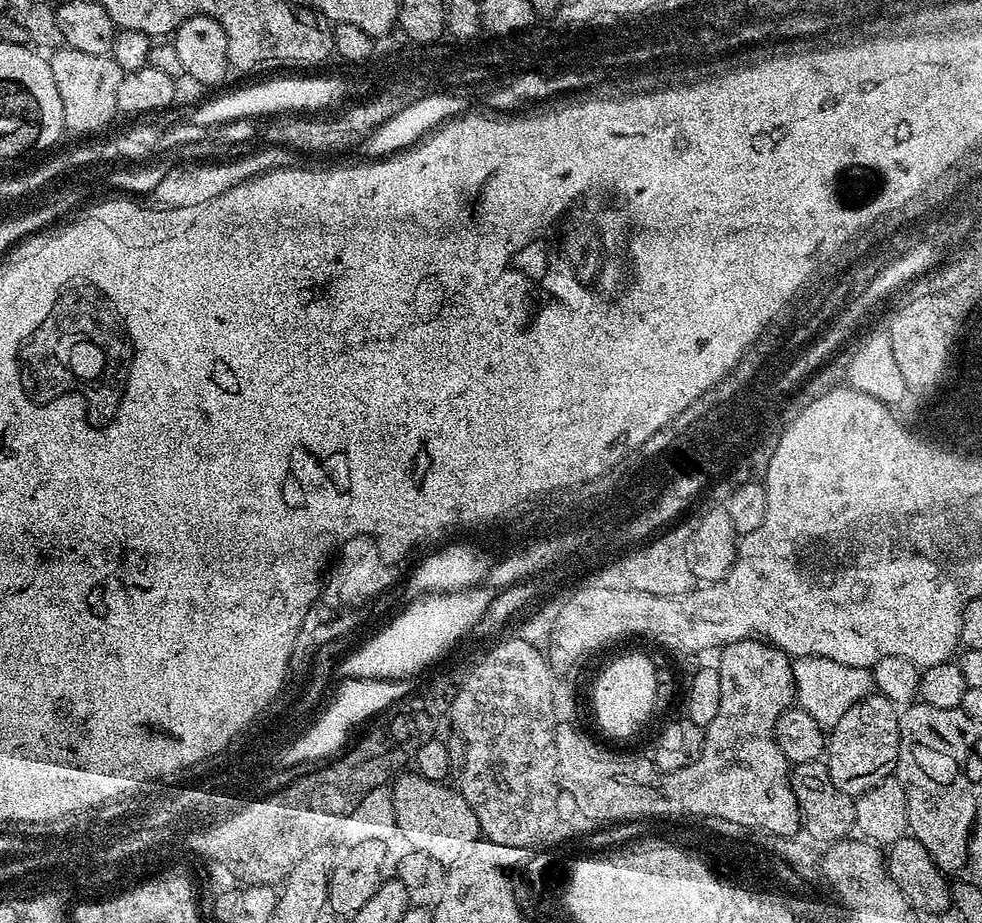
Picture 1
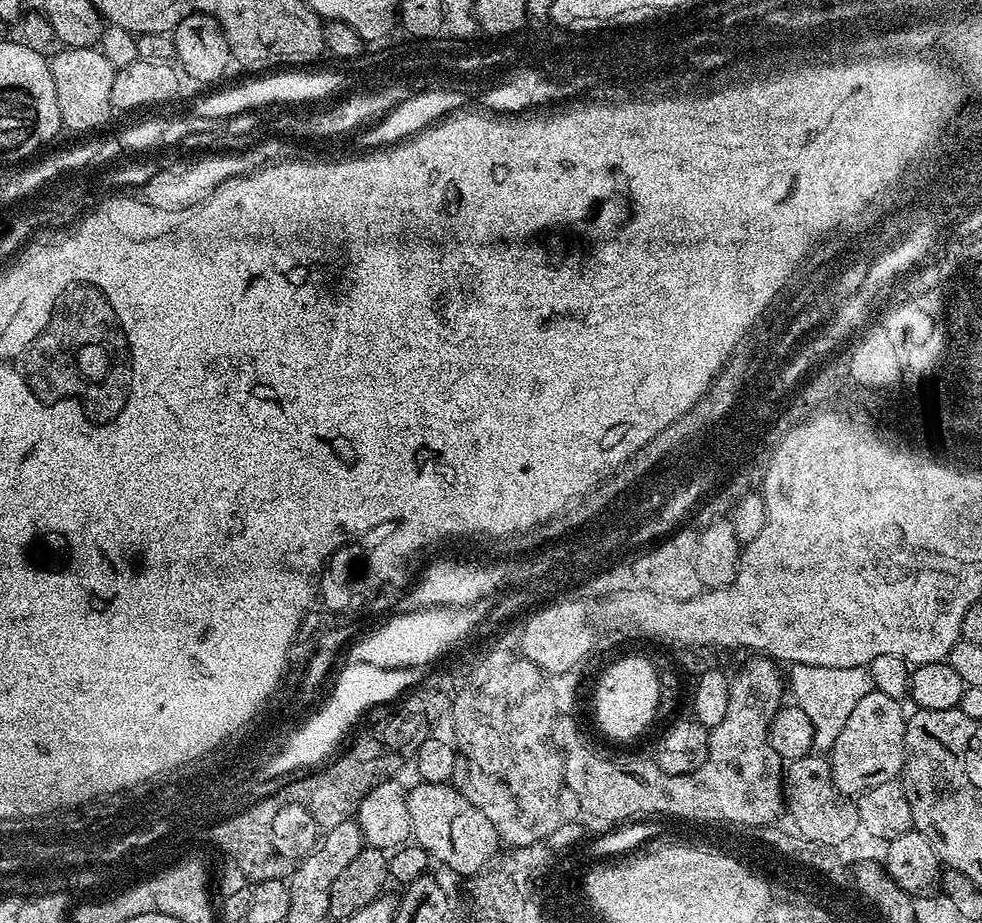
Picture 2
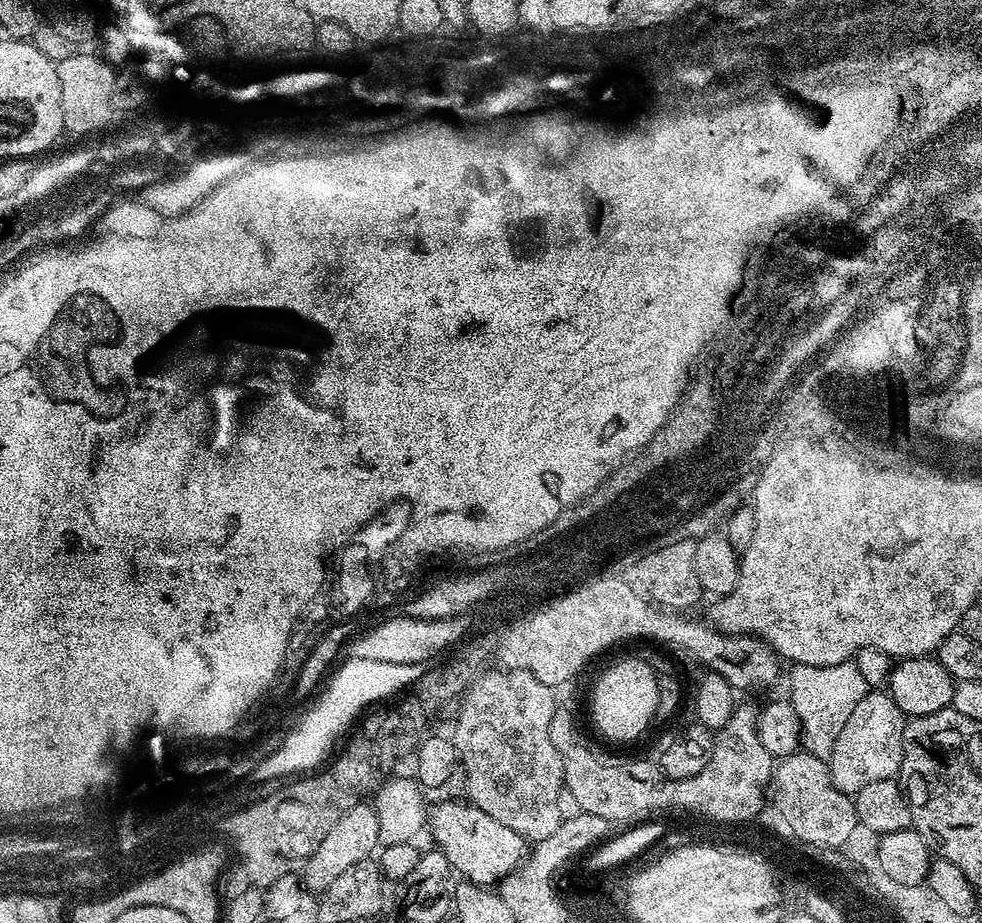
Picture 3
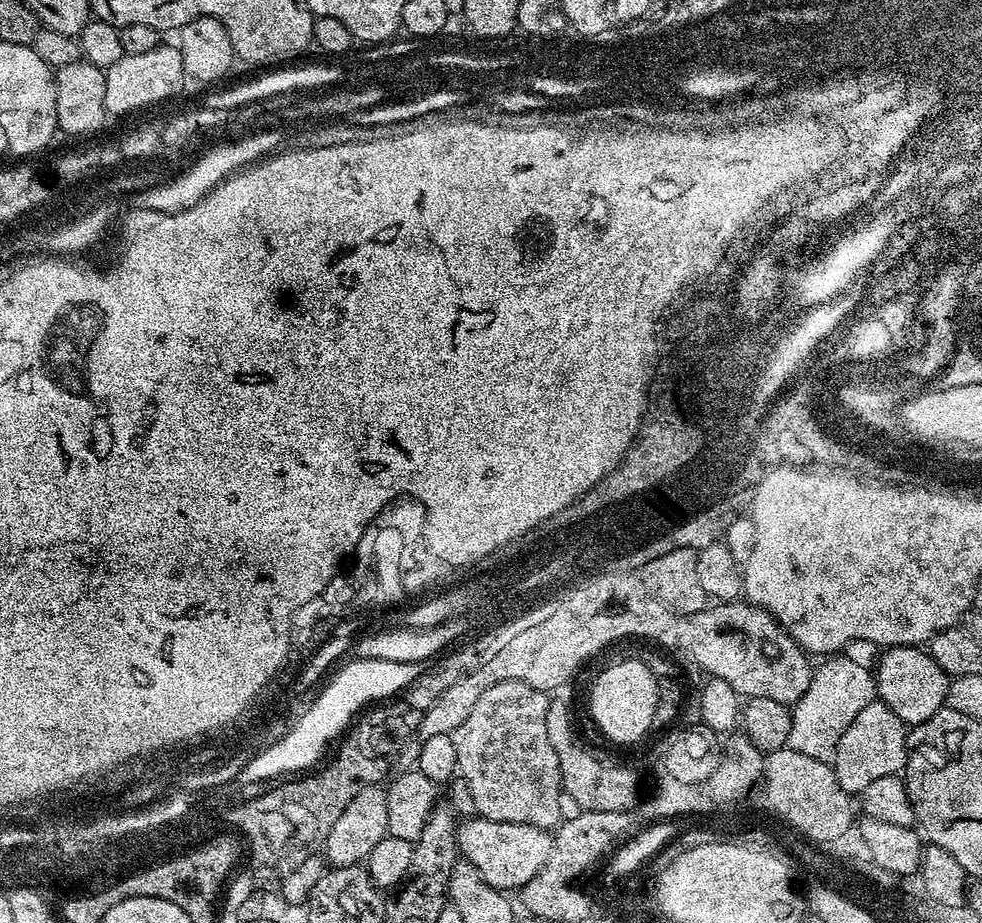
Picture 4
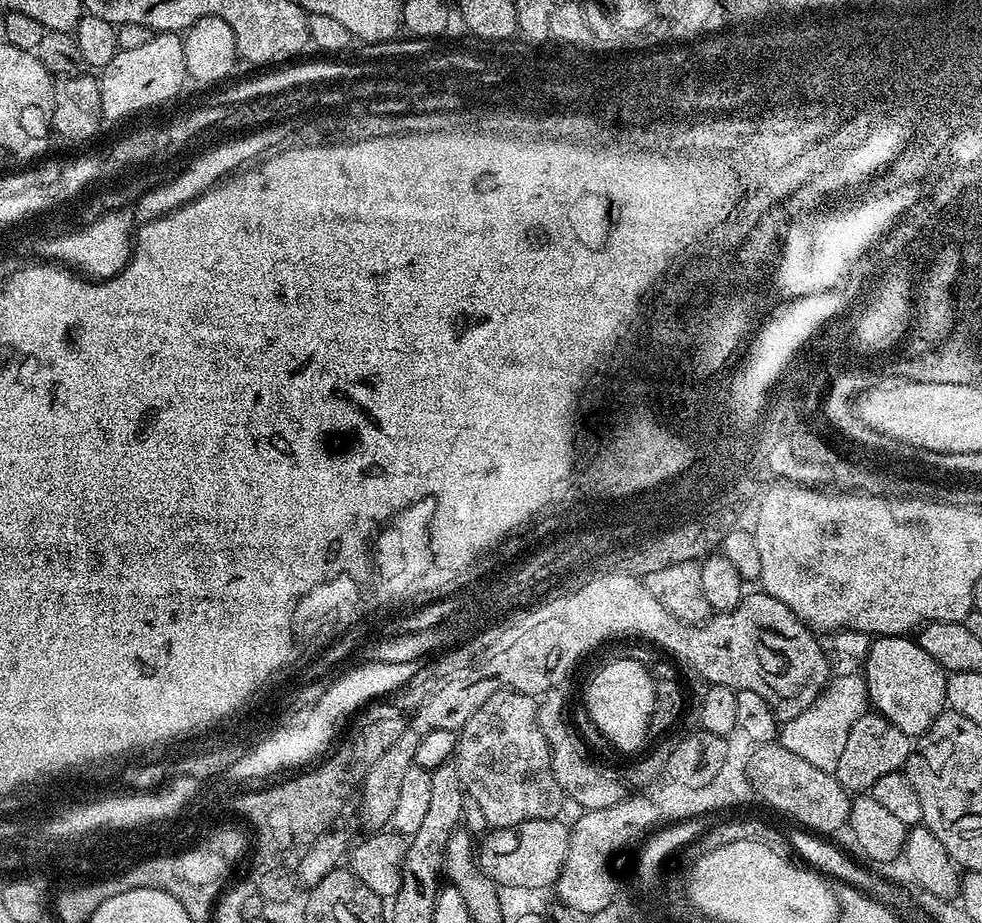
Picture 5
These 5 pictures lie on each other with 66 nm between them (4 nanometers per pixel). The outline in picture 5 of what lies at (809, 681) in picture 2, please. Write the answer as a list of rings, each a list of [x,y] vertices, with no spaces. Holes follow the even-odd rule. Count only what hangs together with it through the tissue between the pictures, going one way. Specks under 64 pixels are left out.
[[[859,671],[848,672],[845,676],[833,675],[820,697],[806,706],[798,718],[783,721],[778,732],[778,743],[790,750],[790,754],[798,754],[798,758],[810,762],[810,766],[835,773],[846,738],[850,738],[850,730],[854,730],[854,722],[858,722],[858,718],[862,718],[869,708],[868,687]]]

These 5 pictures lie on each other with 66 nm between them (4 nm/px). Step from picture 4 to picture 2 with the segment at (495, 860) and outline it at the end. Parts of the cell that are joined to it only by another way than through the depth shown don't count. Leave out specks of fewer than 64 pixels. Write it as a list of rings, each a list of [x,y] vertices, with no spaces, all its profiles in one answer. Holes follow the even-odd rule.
[[[420,782],[409,789],[407,801],[413,841],[435,863],[437,860],[450,871],[472,878],[497,855],[496,847],[502,844],[500,835],[463,791],[455,792],[448,784]]]

